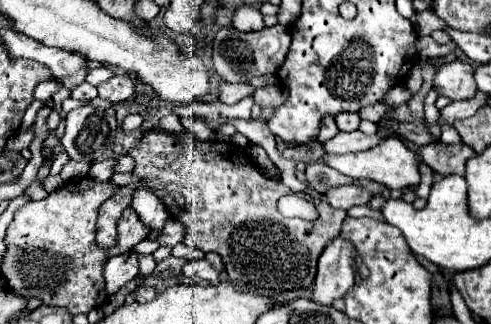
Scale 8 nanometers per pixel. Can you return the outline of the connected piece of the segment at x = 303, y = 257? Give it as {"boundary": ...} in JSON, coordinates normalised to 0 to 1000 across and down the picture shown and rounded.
{"boundary":[[[322,395],[293,401],[281,444],[261,463],[261,481],[277,500],[269,537],[285,556],[244,574],[232,605],[204,636],[196,747],[212,765],[232,759],[240,722],[236,691],[248,654],[269,630],[269,605],[281,580],[301,580],[326,611],[342,660],[375,691],[375,747],[383,759],[448,784],[468,870],[558,901],[627,889],[644,852],[648,790],[656,765],[692,722],[705,654],[672,642],[664,623],[635,617],[652,660],[644,679],[578,673],[562,642],[566,617],[607,593],[542,549],[509,488],[464,475],[505,469],[473,438],[407,438],[387,407],[354,420]]]}

